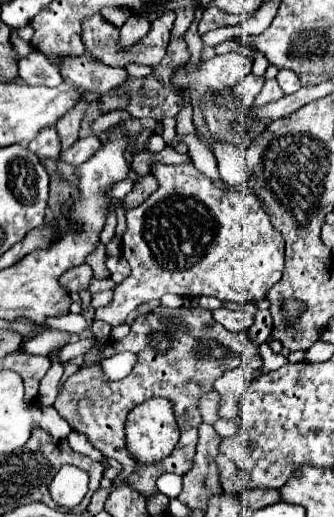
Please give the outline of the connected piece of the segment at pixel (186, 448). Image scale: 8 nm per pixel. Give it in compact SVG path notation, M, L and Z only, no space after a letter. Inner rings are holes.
M161 305L147 315L139 315L131 325L129 335L125 335L121 341L109 339L99 349L99 355L105 359L119 351L135 351L139 357L137 365L125 379L107 381L99 363L81 365L81 369L63 383L63 391L59 391L53 407L73 431L85 433L95 449L123 465L121 475L113 481L113 489L123 481L143 497L151 497L159 491L157 479L163 473L185 475L193 465L191 455L197 443L197 427L203 421L199 399L213 391L215 379L219 379L225 371L239 367L239 333L225 331L225 327L213 319L209 309L193 309L185 305L171 309ZM153 397L165 397L171 401L177 425L181 429L181 439L169 457L153 465L141 465L125 447L125 419L133 407Z

